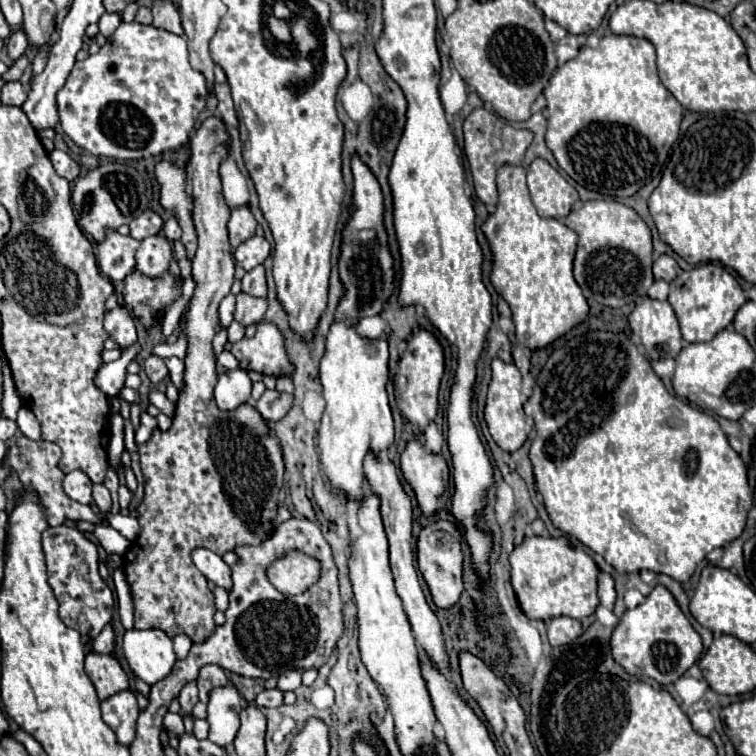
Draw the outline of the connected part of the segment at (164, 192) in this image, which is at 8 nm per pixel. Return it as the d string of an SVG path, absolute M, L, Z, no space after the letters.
M161 161L155 167L155 175L157 181L161 185L161 205L169 211L177 213L177 221L183 229L183 237L181 243L185 245L187 257L193 259L195 251L197 251L197 235L195 235L195 227L193 227L193 219L191 219L191 199L187 195L187 175L183 169L179 169L175 163L167 163Z

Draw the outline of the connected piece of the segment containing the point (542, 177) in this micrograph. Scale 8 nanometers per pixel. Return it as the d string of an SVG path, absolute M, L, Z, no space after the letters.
M535 159L529 165L527 185L531 191L531 201L541 217L565 219L579 199L575 187L545 159Z

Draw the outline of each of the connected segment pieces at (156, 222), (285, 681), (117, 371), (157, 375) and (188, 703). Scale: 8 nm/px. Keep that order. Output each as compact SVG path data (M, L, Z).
M147 209L141 217L133 219L133 223L129 227L131 227L131 237L135 237L137 241L141 241L145 237L159 235L161 227L163 227L163 219L157 213L153 213L151 209Z
M291 669L291 671L283 671L279 675L279 685L277 687L281 691L295 691L299 685L301 685L301 671Z
M133 343L131 347L127 347L127 349L123 351L123 355L121 355L117 361L105 363L105 365L99 369L97 377L95 377L97 387L99 387L103 393L107 393L109 397L117 397L119 391L123 389L123 383L125 383L125 377L127 377L127 365L129 365L131 361L135 361L135 357L139 355L139 351L141 351L141 345L139 345L139 343Z
M151 355L151 357L145 361L143 369L145 369L147 377L151 379L151 383L159 383L159 381L163 381L163 379L169 375L169 371L167 371L167 367L165 367L165 361L163 361L161 357L157 357L157 355Z
M187 683L179 695L179 705L181 705L181 711L179 715L191 715L191 709L197 705L199 697L197 697L197 683Z

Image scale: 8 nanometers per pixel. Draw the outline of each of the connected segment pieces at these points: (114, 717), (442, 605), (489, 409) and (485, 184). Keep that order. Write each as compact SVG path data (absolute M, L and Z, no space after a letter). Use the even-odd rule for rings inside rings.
M131 689L119 691L101 701L103 721L115 731L119 743L129 745L135 739L135 723L139 715L137 699Z
M437 521L429 527L425 527L417 541L417 561L419 561L419 571L421 571L423 579L427 581L427 587L433 595L435 605L439 609L451 609L463 593L463 581L461 581L463 553L461 553L461 533L457 531L457 527L449 521ZM433 535L439 535L441 543L433 543L429 539Z
M493 359L491 363L493 369L493 379L489 383L489 393L487 393L487 405L485 405L485 421L489 427L491 437L503 451L517 451L529 438L531 425L527 421L527 415L523 411L523 403L527 397L523 395L521 389L521 373L513 363L503 363L501 359Z
M473 109L469 117L463 123L463 133L465 133L465 155L469 159L471 175L473 175L473 185L475 185L475 195L481 203L485 205L495 205L497 203L497 185L495 185L495 175L497 169L505 163L521 163L523 155L533 141L533 135L525 129L513 129L505 121L501 121L499 115L487 109Z

